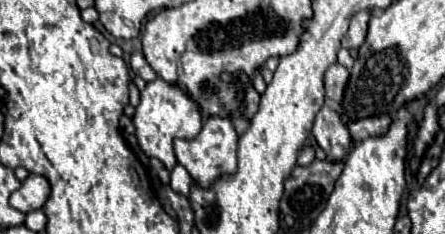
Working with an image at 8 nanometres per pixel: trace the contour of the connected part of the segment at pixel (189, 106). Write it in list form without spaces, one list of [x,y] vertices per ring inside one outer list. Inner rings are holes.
[[[157,78],[147,84],[147,88],[141,92],[141,102],[133,116],[135,136],[141,152],[149,158],[159,158],[167,170],[173,170],[173,166],[177,164],[173,152],[173,140],[175,138],[191,140],[201,130],[201,124],[203,124],[203,114],[199,110],[199,104],[191,100],[191,96],[179,84],[169,84],[163,78]]]

